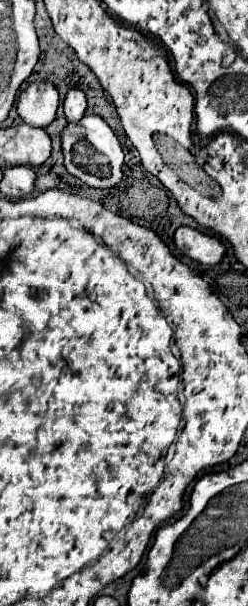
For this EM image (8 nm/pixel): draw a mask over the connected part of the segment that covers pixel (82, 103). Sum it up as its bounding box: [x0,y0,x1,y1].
[65,88,87,122]

